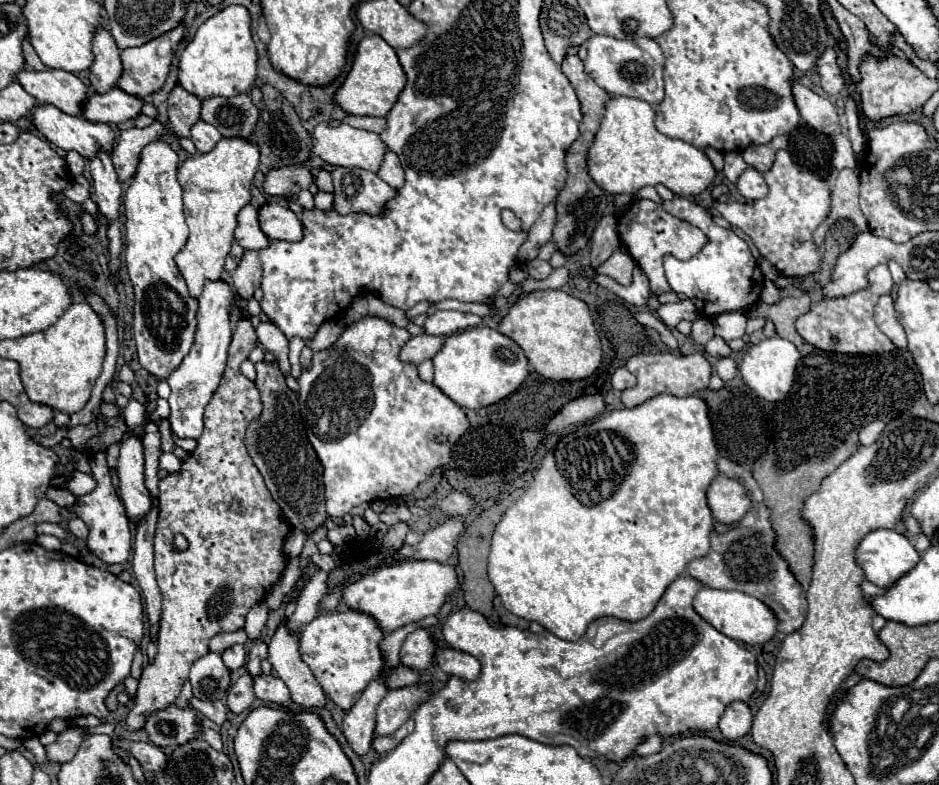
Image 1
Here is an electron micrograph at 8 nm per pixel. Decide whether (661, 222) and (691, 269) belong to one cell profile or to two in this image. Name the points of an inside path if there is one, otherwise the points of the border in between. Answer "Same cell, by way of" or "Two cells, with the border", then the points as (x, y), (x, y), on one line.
Two cells, with the border (707, 243), (698, 254), (689, 260), (683, 261), (674, 258), (672, 255), (664, 258), (663, 267), (670, 287)

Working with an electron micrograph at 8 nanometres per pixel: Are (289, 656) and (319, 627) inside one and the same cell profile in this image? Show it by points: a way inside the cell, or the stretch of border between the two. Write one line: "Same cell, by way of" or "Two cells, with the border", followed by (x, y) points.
Two cells, with the border (301, 631), (299, 651), (302, 655), (302, 660), (306, 661), (306, 664), (314, 673), (316, 680), (318, 680), (327, 696)

